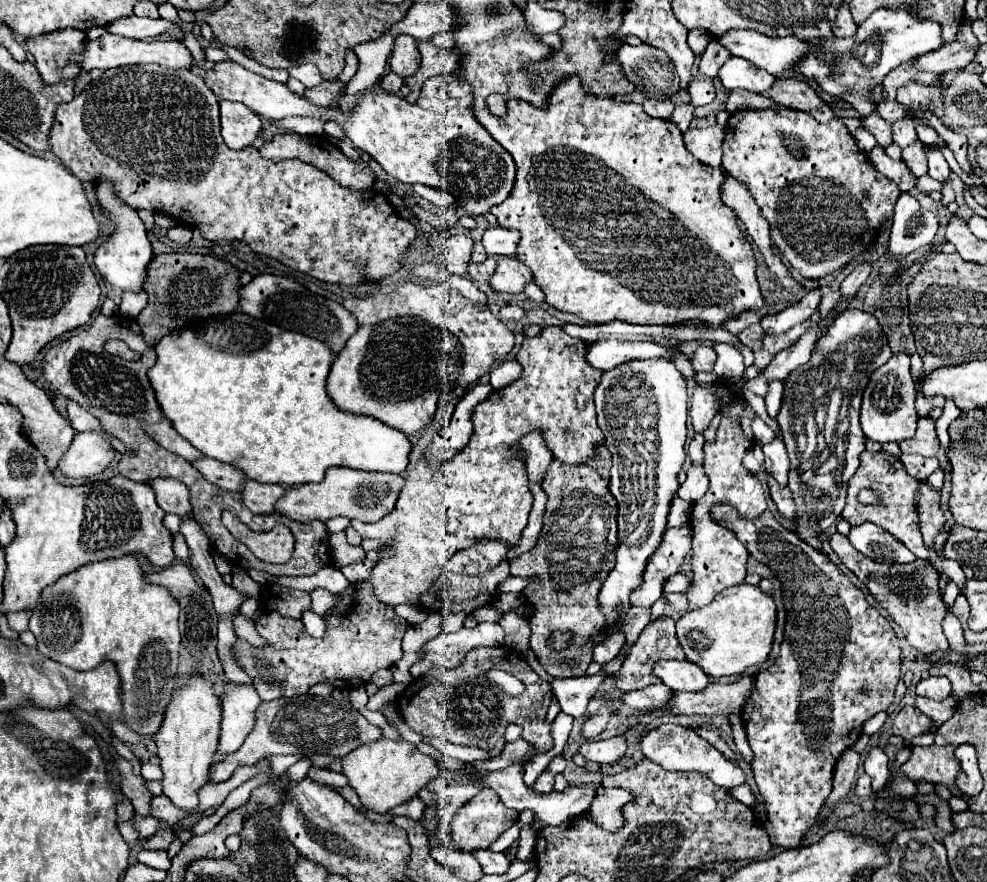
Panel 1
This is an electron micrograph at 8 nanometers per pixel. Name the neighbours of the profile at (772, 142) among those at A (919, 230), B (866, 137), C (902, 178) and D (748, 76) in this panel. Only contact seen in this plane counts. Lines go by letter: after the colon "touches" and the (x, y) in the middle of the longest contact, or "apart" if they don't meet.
A: touches (895, 203)
B: touches (857, 146)
C: touches (883, 175)
D: apart

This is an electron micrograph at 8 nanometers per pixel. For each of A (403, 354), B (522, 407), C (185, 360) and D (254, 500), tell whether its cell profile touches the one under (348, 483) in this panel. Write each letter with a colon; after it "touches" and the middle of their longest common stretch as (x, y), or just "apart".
A: apart
B: touches (386, 514)
C: touches (344, 466)
D: touches (279, 499)

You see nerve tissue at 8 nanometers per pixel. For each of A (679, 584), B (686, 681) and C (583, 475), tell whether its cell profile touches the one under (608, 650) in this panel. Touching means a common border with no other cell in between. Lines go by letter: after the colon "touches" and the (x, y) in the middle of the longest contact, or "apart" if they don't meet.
A: apart
B: apart
C: touches (592, 654)

